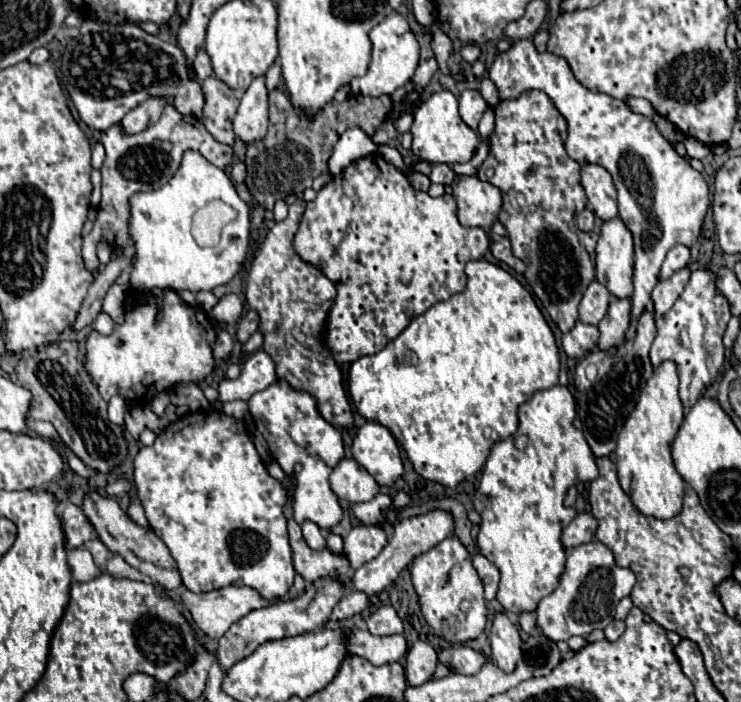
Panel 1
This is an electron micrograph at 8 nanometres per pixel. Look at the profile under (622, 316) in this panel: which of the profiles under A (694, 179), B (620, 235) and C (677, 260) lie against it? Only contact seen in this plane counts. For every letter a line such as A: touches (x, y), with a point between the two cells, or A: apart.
A: touches (630, 321)
B: touches (620, 298)
C: apart

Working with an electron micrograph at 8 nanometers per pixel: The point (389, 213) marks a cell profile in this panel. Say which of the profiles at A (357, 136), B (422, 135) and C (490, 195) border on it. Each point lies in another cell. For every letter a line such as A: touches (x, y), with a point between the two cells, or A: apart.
A: touches (354, 161)
B: apart
C: touches (458, 219)

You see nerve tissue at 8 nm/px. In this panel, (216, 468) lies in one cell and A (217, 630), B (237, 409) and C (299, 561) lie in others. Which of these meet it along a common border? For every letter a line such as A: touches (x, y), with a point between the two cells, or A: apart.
A: touches (235, 585)
B: touches (231, 416)
C: touches (290, 547)

